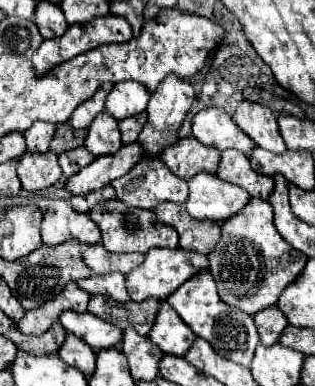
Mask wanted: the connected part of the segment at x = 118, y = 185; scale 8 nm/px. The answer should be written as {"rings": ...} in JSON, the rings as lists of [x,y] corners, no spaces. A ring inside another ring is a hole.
{"rings":[[[159,159],[139,161],[127,175],[119,177],[111,185],[115,187],[119,201],[149,211],[163,201],[183,205],[189,195],[187,181],[177,181],[177,177],[169,173],[169,167]]]}

